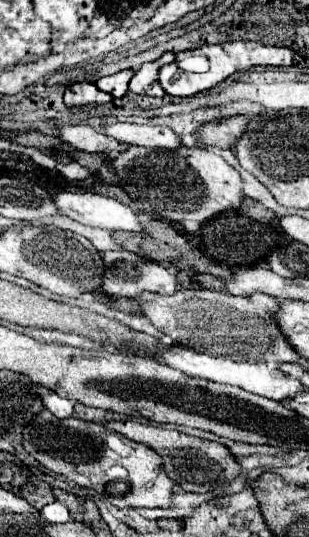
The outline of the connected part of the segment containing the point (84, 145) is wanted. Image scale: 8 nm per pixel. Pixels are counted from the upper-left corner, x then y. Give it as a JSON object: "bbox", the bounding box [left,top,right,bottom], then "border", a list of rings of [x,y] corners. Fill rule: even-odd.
{"bbox":[57,126,127,154],"border":[[[61,126],[57,138],[83,152],[103,152],[103,154],[115,152],[117,154],[127,148],[127,144],[121,144],[101,132],[95,132],[91,126]]]}

